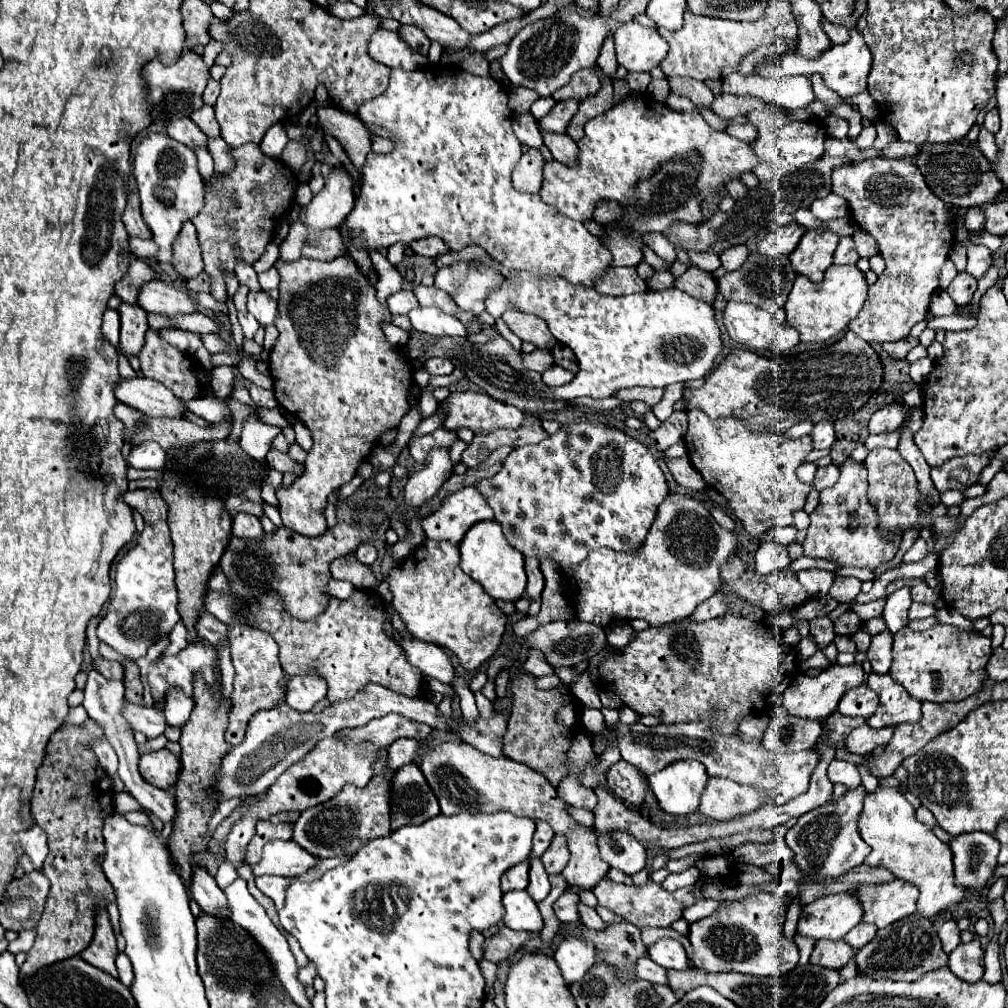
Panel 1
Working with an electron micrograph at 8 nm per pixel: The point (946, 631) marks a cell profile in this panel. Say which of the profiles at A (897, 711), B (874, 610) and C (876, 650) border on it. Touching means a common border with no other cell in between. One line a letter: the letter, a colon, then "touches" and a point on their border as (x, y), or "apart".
A: touches (904, 688)
B: apart
C: touches (891, 653)

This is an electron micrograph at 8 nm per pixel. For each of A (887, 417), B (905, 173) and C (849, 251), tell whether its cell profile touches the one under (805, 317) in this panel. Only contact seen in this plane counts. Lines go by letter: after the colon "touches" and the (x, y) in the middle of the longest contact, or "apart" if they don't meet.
A: apart
B: touches (861, 307)
C: touches (844, 263)

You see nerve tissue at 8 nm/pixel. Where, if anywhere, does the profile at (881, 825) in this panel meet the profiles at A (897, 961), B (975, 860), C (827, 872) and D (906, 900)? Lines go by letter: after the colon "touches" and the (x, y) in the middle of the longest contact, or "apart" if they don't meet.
A: touches (924, 916)
B: touches (953, 869)
C: touches (859, 829)
D: touches (915, 886)

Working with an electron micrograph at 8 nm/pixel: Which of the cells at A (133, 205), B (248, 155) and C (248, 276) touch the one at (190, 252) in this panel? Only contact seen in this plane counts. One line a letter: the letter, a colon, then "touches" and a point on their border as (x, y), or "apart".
A: apart
B: touches (198, 243)
C: apart

